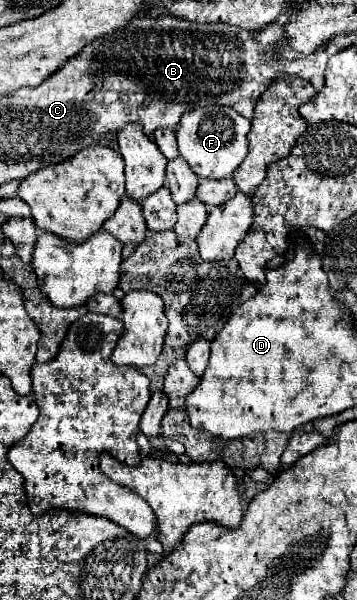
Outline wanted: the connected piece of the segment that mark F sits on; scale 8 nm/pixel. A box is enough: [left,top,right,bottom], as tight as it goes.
[177,107,251,179]

